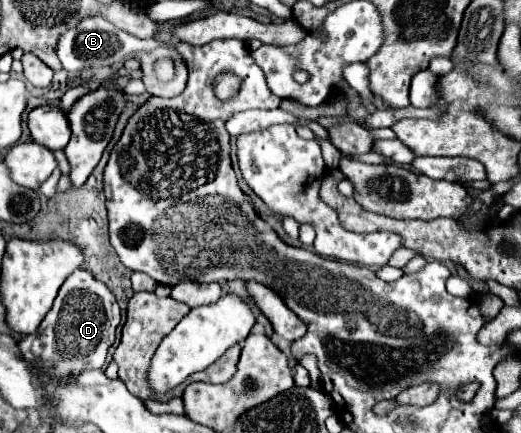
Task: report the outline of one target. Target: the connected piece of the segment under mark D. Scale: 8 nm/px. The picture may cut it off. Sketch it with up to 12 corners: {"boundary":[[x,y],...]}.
{"boundary":[[75,269],[21,355],[51,375],[105,365],[115,295]]}

